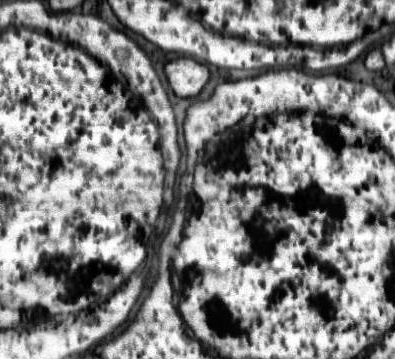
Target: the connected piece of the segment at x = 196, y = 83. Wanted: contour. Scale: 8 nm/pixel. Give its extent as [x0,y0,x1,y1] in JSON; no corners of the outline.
[164,58,208,98]

